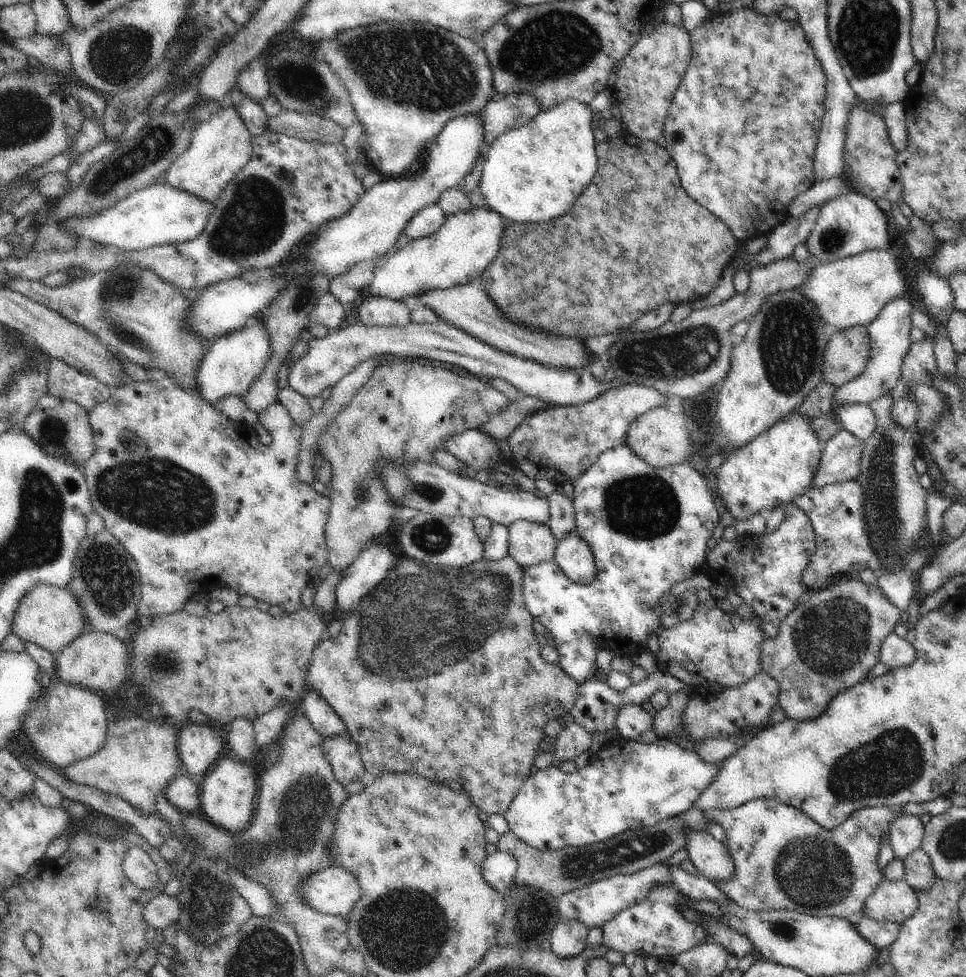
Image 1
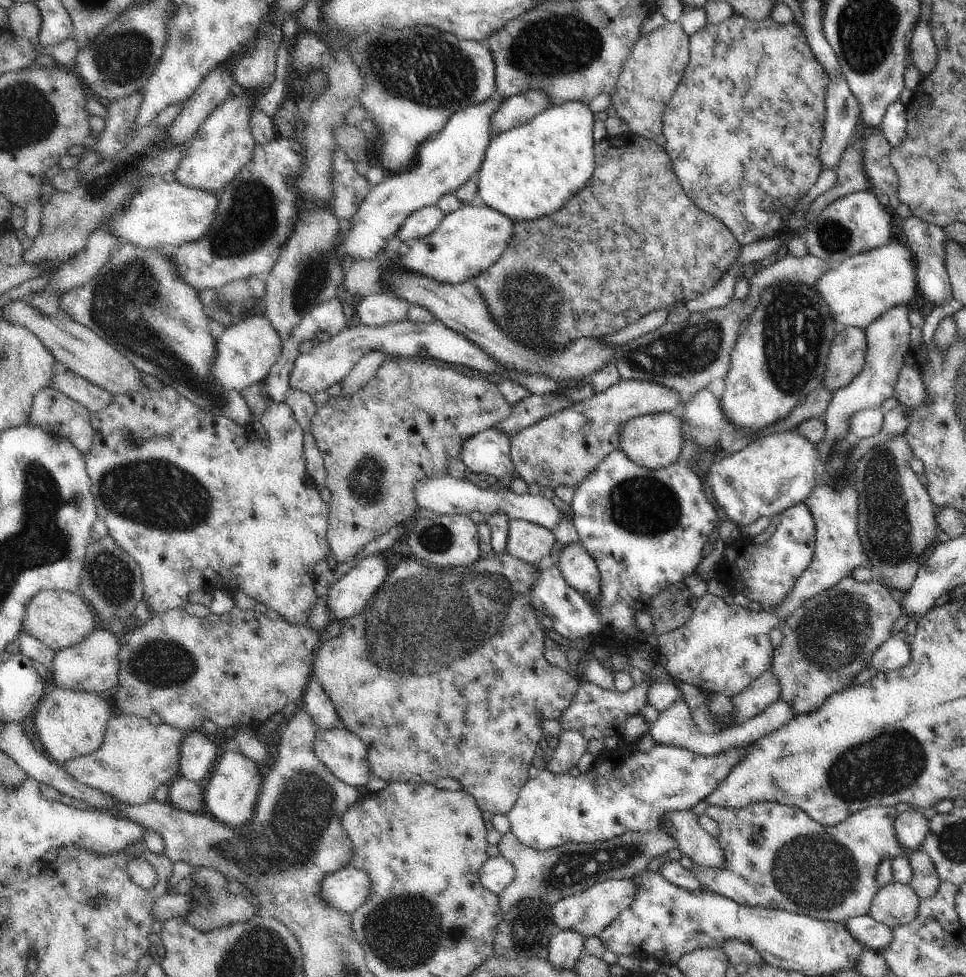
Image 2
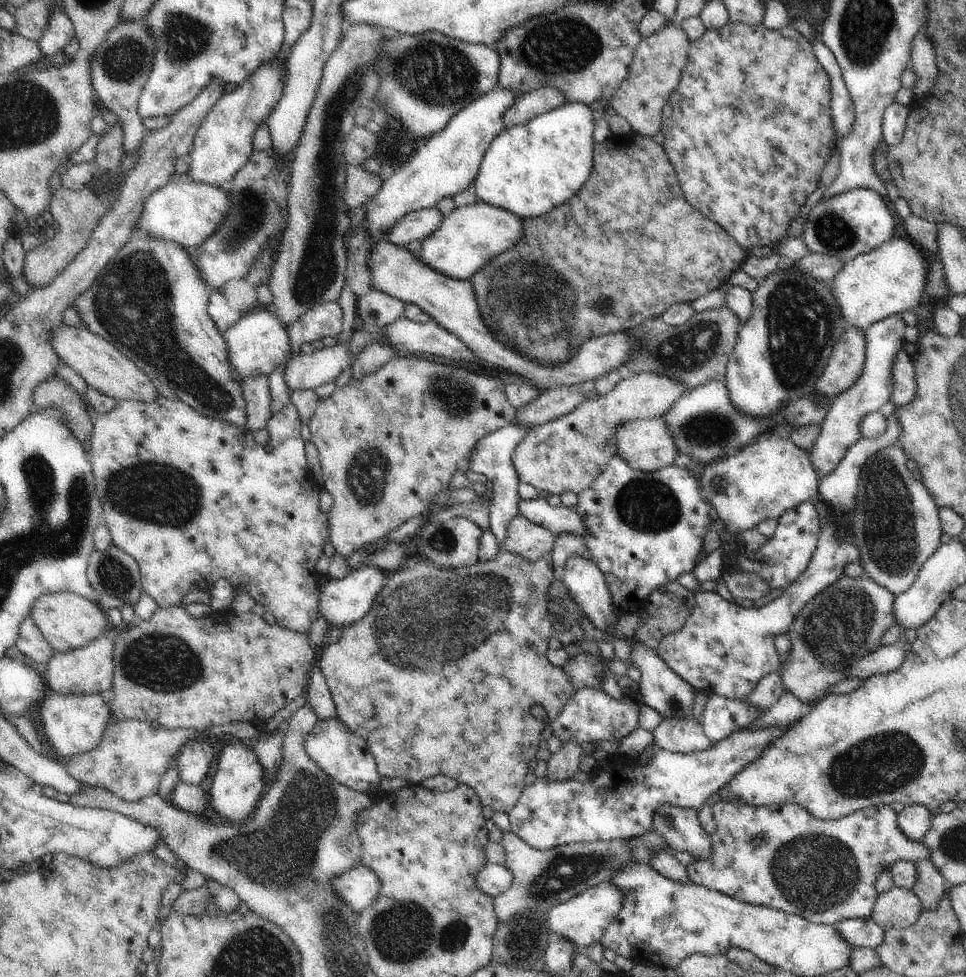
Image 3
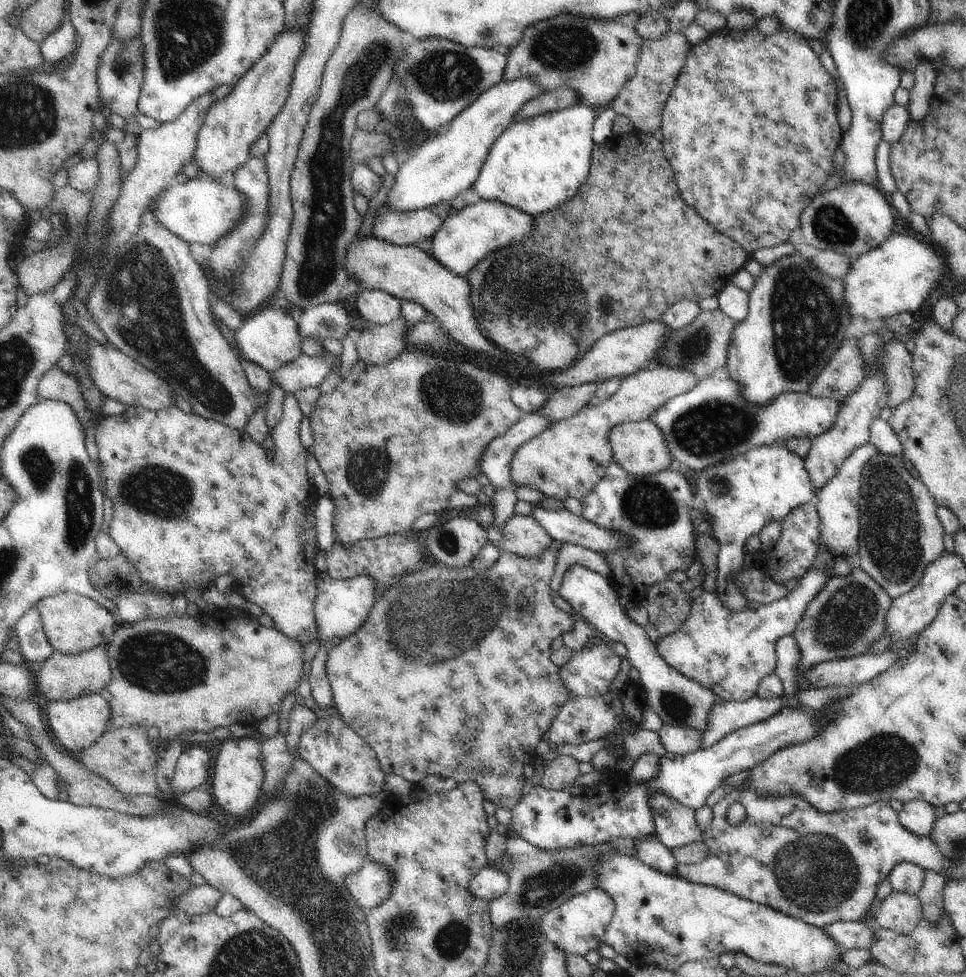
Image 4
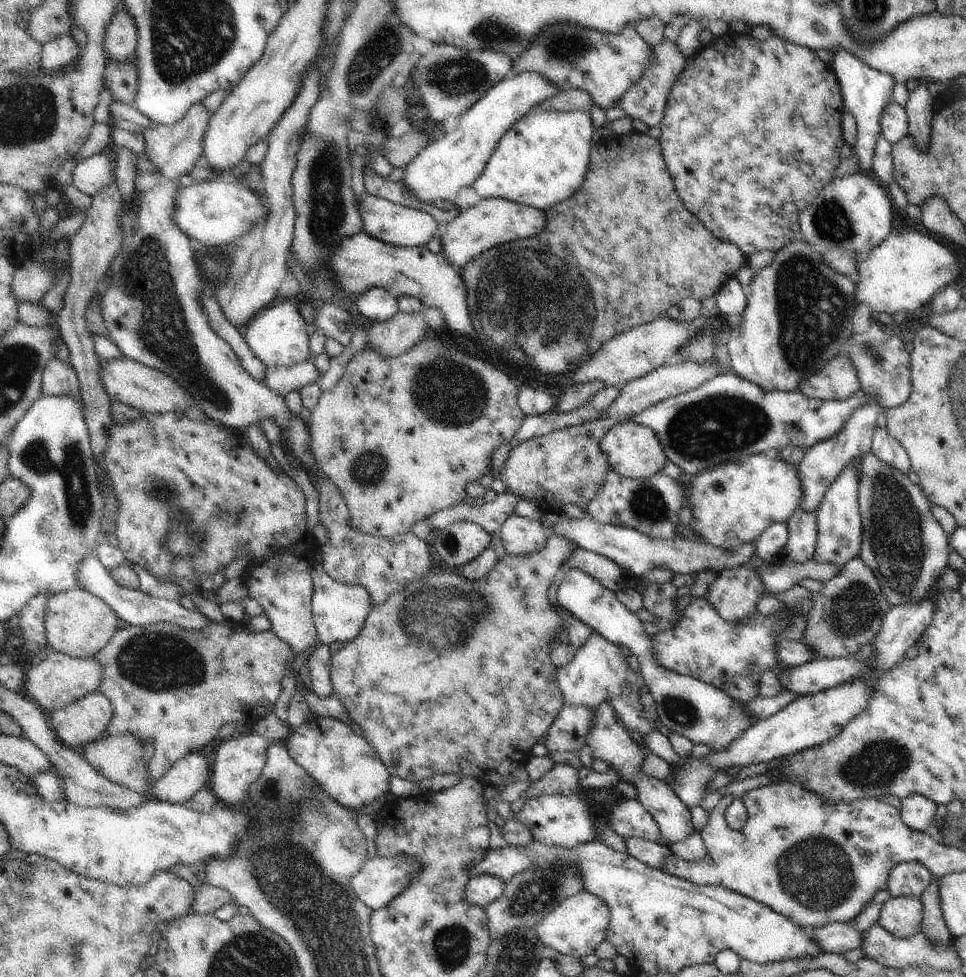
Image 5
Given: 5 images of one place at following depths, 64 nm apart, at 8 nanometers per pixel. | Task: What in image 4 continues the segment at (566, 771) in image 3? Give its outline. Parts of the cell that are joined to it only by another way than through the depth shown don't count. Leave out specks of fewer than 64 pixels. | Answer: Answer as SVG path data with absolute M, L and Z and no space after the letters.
M561 752L555 760L547 762L545 772L539 780L539 786L543 786L545 790L553 790L553 792L565 792L573 788L575 778L579 776L577 764L573 758L567 756L567 752Z

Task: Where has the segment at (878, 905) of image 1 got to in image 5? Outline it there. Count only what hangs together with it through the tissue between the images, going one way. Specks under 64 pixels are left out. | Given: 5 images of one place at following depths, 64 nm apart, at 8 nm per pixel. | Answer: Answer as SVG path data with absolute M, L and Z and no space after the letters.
M889 898L877 920L877 926L893 934L893 938L913 938L923 924L923 904L919 898Z

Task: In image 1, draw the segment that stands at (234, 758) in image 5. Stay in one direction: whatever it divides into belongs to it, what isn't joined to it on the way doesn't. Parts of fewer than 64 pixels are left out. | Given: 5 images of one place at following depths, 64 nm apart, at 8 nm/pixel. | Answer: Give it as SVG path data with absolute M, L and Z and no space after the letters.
M221 756L217 764L211 768L211 772L199 780L199 798L201 798L201 808L199 814L213 822L215 826L227 830L227 832L239 832L251 826L253 814L255 814L255 796L257 796L257 786L259 780L255 780L255 772L249 762L243 762L239 758L227 758Z

